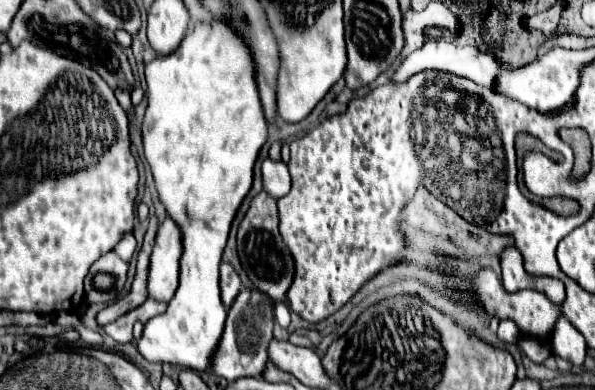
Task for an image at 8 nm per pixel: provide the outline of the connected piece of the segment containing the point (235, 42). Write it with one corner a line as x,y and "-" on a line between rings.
213,18
211,22
193,24
175,52
149,62
145,66
145,78
149,96
143,122
145,158
151,166
155,188
167,208
167,214
183,232
183,258
179,288
169,302
167,312
147,322
139,340
139,352
147,362
167,362
209,372
227,316
219,286
221,254
237,208
251,190
253,166
267,140
267,122
255,82
255,62
245,40
239,38
227,22

